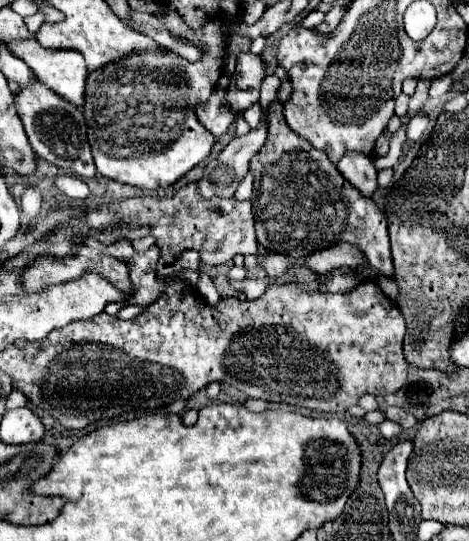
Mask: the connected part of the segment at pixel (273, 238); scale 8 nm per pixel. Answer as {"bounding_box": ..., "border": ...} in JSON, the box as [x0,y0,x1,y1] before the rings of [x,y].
{"bounding_box":[250,101,392,277],"border":[[[278,101],[270,103],[266,127],[268,139],[250,161],[254,175],[252,211],[258,243],[268,251],[290,257],[302,257],[310,251],[332,247],[338,241],[352,243],[366,255],[372,269],[392,277],[388,223],[374,201],[346,183],[324,151],[312,147],[286,127]]]}

